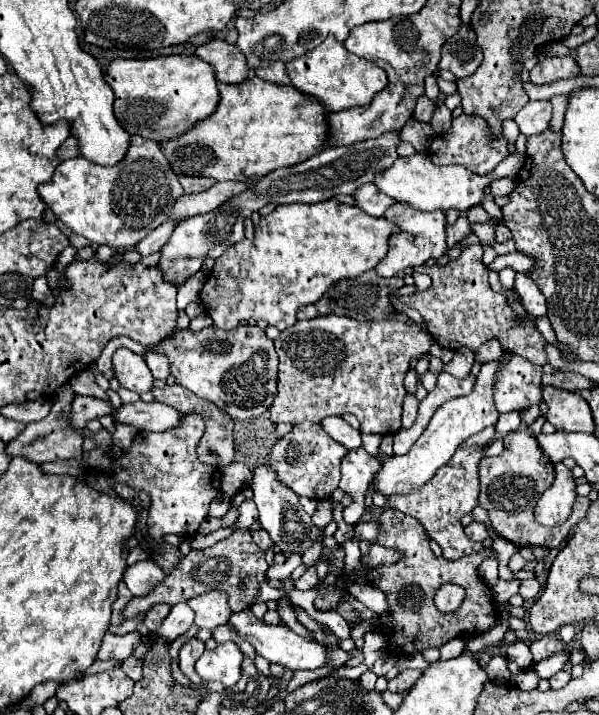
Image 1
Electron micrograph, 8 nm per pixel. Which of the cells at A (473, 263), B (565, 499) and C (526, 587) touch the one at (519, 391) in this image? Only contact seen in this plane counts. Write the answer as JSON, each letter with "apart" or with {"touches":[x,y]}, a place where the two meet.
{"A":{"touches":[525,358]},"B":"apart","C":"apart"}

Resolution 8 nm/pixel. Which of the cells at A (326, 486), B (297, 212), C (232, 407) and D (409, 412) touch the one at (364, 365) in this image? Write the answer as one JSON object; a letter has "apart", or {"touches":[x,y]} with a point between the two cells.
{"A":{"touches":[307,420]},"B":{"touches":[289,325]},"C":{"touches":[277,374]},"D":{"touches":[401,411]}}

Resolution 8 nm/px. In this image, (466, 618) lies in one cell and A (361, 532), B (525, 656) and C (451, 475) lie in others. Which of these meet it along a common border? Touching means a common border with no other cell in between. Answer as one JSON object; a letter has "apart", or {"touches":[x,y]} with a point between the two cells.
{"A":{"touches":[379,531]},"B":"apart","C":{"touches":[413,518]}}

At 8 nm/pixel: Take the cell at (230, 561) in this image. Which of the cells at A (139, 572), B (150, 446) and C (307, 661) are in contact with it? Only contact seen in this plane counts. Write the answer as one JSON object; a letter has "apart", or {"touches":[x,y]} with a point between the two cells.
{"A":{"touches":[152,590]},"B":{"touches":[175,567]},"C":{"touches":[240,611]}}

